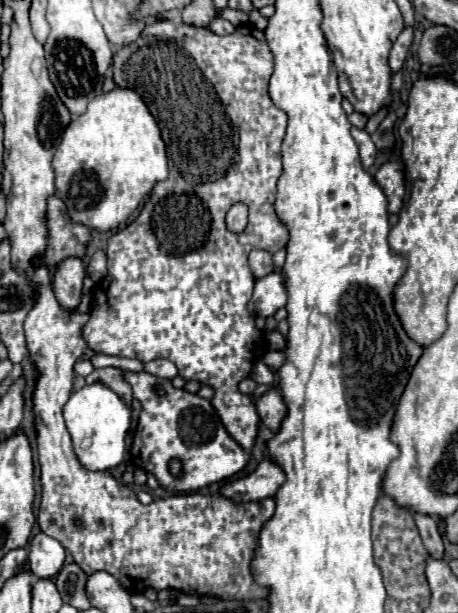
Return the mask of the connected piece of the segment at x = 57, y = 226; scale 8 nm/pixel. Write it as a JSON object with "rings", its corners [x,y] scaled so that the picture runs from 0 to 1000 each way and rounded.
{"rings":[[[122,320],[105,326],[105,375],[109,395],[100,408],[100,431],[109,437],[131,431],[148,418],[183,418],[183,408],[197,395],[197,372],[157,362],[157,356],[144,349],[140,330]]]}

